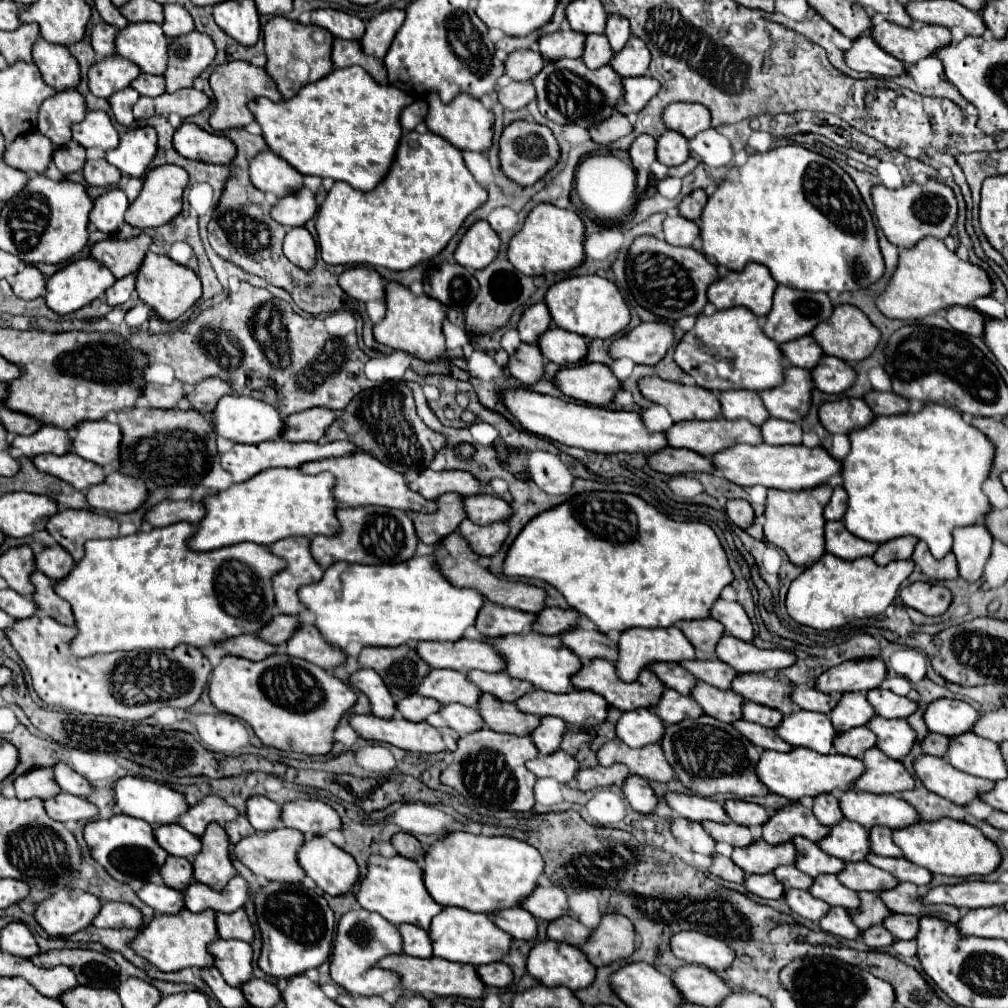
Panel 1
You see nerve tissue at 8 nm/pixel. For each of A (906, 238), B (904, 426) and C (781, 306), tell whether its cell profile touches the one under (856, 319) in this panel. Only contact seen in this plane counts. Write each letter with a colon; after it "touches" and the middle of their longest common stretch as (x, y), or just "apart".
A: apart
B: apart
C: touches (825, 319)

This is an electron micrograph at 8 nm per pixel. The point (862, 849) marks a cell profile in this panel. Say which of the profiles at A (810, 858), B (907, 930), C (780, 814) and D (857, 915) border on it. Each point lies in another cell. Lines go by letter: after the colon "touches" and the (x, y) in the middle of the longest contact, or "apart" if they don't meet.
A: touches (829, 853)
B: apart
C: touches (825, 835)
D: apart

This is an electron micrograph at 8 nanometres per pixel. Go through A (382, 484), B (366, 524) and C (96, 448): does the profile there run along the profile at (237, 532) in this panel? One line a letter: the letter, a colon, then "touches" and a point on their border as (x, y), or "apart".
A: touches (319, 473)
B: touches (334, 534)
C: apart

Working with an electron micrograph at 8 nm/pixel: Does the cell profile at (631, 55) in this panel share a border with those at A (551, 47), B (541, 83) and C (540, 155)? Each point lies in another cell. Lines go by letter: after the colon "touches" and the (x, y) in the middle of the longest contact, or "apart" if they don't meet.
A: apart
B: touches (615, 71)
C: apart

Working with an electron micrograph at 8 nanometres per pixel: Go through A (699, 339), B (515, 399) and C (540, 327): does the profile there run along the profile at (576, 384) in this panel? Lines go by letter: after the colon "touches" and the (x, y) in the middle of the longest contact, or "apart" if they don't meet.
A: apart
B: touches (595, 405)
C: apart

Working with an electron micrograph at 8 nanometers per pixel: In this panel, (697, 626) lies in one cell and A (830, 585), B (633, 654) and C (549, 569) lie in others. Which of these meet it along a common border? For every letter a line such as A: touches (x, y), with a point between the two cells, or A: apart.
A: apart
B: touches (687, 639)
C: touches (693, 619)

